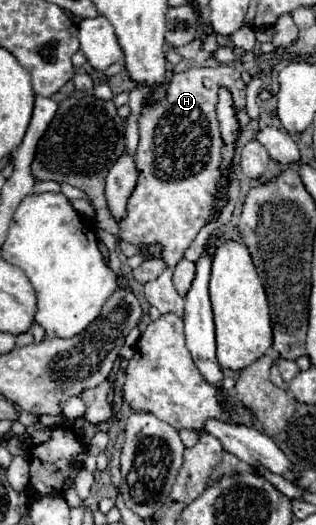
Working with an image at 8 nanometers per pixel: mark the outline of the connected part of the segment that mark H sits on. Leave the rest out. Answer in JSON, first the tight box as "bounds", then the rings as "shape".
{"bounds":[119,64,245,316],"shape":[[[219,64],[215,68],[191,68],[179,74],[173,74],[173,78],[165,86],[165,98],[153,102],[149,94],[141,106],[139,146],[135,154],[139,180],[133,194],[127,200],[127,216],[119,220],[119,234],[121,234],[121,240],[137,244],[137,246],[151,246],[151,244],[161,246],[161,258],[165,260],[167,268],[157,279],[147,282],[143,286],[143,292],[145,292],[147,302],[163,314],[173,312],[177,316],[183,316],[185,300],[173,288],[171,276],[173,276],[175,264],[183,258],[183,252],[195,240],[199,228],[209,222],[209,212],[213,212],[213,196],[217,194],[217,184],[221,180],[221,148],[225,146],[225,142],[221,140],[219,120],[215,112],[217,92],[221,88],[227,88],[231,92],[234,107],[237,110],[237,90],[239,90],[239,100],[245,100],[245,82],[241,80],[239,70],[235,70],[229,64]]]}

